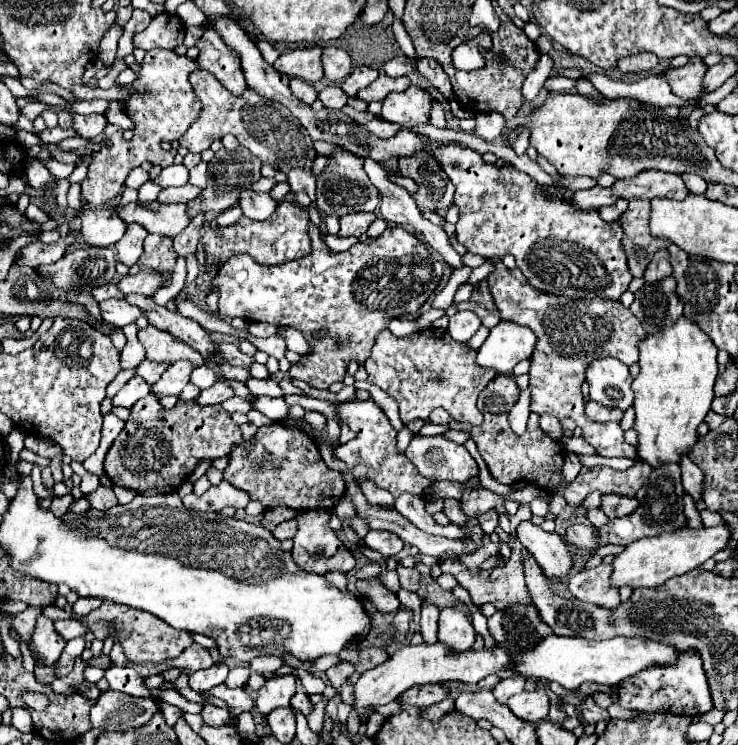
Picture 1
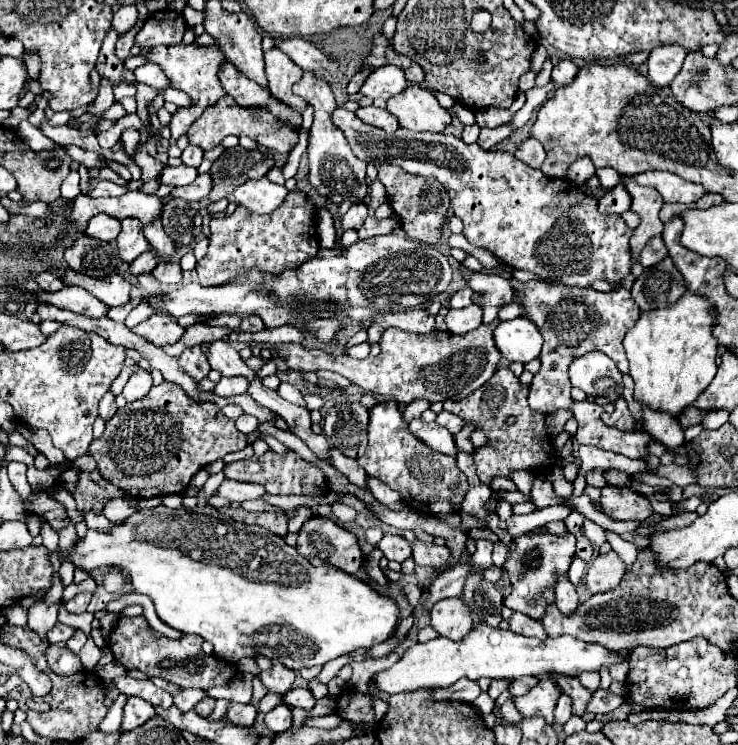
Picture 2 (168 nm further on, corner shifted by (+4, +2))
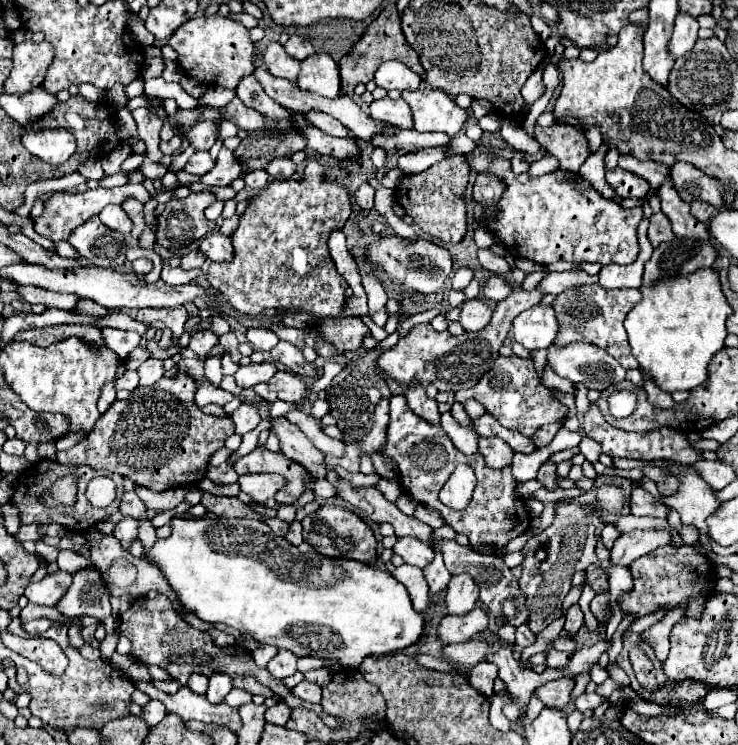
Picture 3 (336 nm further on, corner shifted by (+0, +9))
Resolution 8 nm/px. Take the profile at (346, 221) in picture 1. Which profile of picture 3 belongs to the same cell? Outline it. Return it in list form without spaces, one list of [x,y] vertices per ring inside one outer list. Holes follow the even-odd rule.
[[[363,183],[357,191],[355,191],[355,203],[363,209],[363,211],[371,211],[373,209],[373,197],[375,197],[375,189],[369,183]]]

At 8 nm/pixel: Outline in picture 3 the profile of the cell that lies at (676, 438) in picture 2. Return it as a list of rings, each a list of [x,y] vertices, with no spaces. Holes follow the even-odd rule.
[[[643,375],[643,377],[645,377],[647,399],[649,399],[651,405],[655,405],[655,407],[659,407],[659,409],[671,409],[671,407],[675,407],[675,401],[671,399],[669,393],[663,393],[663,391],[655,389],[655,385],[651,385],[651,379],[649,379],[647,375]]]

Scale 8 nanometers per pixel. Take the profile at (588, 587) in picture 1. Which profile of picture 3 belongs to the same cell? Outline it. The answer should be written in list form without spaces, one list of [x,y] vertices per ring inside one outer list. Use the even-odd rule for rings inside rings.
[[[631,531],[621,535],[609,551],[611,565],[629,567],[635,559],[647,555],[659,545],[667,545],[671,539],[669,531]]]

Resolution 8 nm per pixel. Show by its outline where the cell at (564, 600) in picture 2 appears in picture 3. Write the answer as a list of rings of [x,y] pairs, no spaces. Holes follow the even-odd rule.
[[[571,605],[571,609],[567,609],[565,613],[565,629],[569,633],[577,633],[583,625],[583,611],[579,605]]]

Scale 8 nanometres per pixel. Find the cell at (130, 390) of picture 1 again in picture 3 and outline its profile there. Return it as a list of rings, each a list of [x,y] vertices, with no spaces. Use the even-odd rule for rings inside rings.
[[[147,359],[145,363],[141,363],[137,373],[139,373],[139,385],[143,385],[143,387],[155,385],[165,373],[163,371],[163,361],[161,359]]]

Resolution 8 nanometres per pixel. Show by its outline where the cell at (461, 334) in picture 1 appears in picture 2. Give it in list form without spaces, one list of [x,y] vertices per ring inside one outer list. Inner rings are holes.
[[[471,304],[471,306],[461,308],[461,310],[449,310],[445,322],[449,326],[449,332],[467,334],[467,332],[471,332],[471,330],[481,326],[481,322],[483,322],[481,306],[479,304]]]

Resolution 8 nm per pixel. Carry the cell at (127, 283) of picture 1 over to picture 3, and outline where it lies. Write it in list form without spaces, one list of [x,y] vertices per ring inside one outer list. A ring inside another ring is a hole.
[[[191,251],[191,253],[187,253],[187,255],[181,257],[181,265],[179,267],[185,269],[185,271],[189,271],[189,269],[203,267],[203,263],[205,263],[205,255],[199,253],[199,251]]]

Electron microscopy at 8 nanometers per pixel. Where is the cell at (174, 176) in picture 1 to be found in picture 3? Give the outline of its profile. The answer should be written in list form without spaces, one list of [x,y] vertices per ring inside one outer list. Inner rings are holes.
[[[195,153],[195,155],[187,161],[185,171],[187,171],[187,173],[191,173],[191,175],[201,177],[201,175],[203,175],[203,173],[207,173],[213,165],[215,165],[215,159],[211,159],[211,155],[209,155],[209,153]]]

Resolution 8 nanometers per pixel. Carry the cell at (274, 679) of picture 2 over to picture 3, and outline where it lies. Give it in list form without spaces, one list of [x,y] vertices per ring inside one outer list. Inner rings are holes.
[[[279,649],[279,653],[269,661],[267,671],[275,679],[285,679],[297,671],[297,657],[293,653],[287,653],[285,649]]]

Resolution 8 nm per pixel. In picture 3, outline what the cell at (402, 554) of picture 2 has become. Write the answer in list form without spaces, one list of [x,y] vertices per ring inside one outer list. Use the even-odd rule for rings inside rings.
[[[397,537],[397,543],[393,545],[393,553],[401,555],[405,563],[415,567],[425,567],[433,559],[433,547],[427,547],[411,537]]]

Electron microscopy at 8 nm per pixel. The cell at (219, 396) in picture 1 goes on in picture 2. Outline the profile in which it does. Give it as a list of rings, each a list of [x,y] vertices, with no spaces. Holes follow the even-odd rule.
[[[235,376],[235,378],[221,378],[219,384],[215,386],[215,394],[217,396],[237,396],[237,394],[243,394],[247,392],[249,388],[249,380],[243,378],[243,376]]]

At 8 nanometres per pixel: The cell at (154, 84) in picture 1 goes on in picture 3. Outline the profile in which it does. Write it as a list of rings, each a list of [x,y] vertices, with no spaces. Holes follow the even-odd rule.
[[[195,17],[181,25],[167,41],[177,51],[177,63],[187,77],[193,77],[209,87],[235,89],[239,79],[251,75],[253,69],[253,41],[249,39],[247,29],[231,21],[229,17]]]

